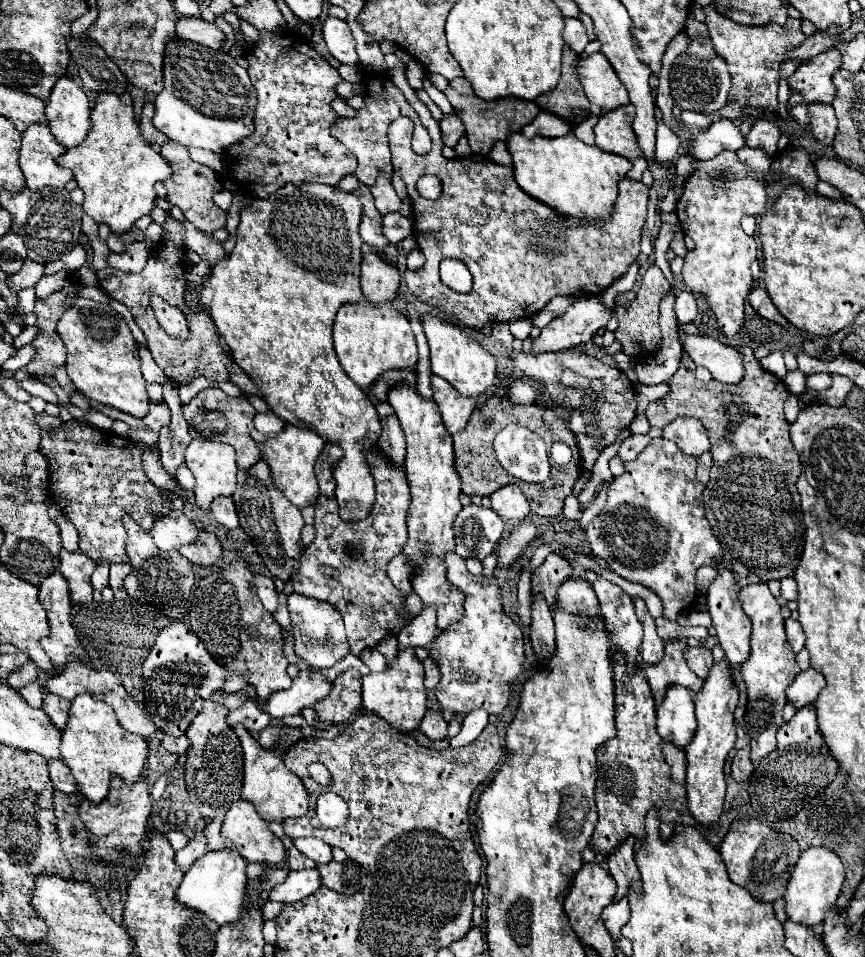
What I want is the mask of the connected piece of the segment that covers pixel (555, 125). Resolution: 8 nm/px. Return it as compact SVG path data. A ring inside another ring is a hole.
M539 112L537 118L523 128L525 136L565 136L571 132L571 124L565 124L561 116L549 116L549 112Z

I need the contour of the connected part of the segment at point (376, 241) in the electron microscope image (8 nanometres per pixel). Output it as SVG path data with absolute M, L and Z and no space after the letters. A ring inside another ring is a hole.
M361 186L359 190L353 190L353 194L363 204L363 220L361 220L361 226L359 226L359 234L361 234L363 242L369 244L369 246L373 246L377 252L383 252L391 242L381 232L381 218L383 216L377 212L369 188Z

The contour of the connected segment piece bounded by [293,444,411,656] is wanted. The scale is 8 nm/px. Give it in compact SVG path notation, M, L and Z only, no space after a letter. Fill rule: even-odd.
M325 444L315 462L315 474L321 488L315 504L315 540L303 550L301 568L293 576L293 588L297 594L329 602L343 616L349 648L355 656L359 656L365 648L375 648L383 638L399 634L409 622L409 616L405 614L405 596L401 596L401 590L389 580L387 564L393 556L401 554L407 540L405 518L411 494L409 482L405 482L403 466L393 464L377 446L373 446L371 450L365 450L365 458L375 478L375 504L365 520L341 520L333 480L333 466L341 460L341 456L343 452L337 444ZM325 566L335 568L339 576L329 578L323 572Z

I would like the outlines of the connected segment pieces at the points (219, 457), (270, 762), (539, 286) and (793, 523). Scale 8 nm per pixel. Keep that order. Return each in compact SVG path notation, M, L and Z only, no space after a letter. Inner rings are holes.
M193 440L185 450L185 464L195 476L195 502L207 510L215 496L231 496L235 490L235 452L229 444Z
M237 724L235 734L241 740L243 746L243 758L245 758L245 780L243 780L243 792L241 796L257 806L257 812L265 820L285 820L291 816L305 816L309 808L309 794L305 794L305 784L295 772L289 772L283 764L283 756L275 754L273 750L263 748L249 732L245 732L245 726Z
M399 62L395 68L389 70L389 78L393 84L403 92L403 96L409 100L411 108L419 114L421 124L429 130L433 148L425 156L417 156L411 148L411 132L413 122L409 118L397 118L389 126L389 146L393 154L393 166L401 172L401 178L407 184L407 192L413 200L413 214L415 214L415 240L419 250L425 254L427 262L421 270L405 270L403 280L407 288L421 298L423 302L431 304L439 318L451 320L459 326L469 328L483 328L489 320L497 322L511 322L519 318L535 316L551 298L555 296L593 296L601 294L609 284L613 284L617 278L621 278L633 260L639 256L639 240L641 230L647 218L647 202L649 202L649 188L643 182L633 182L629 178L623 178L619 182L619 196L613 206L613 212L607 220L579 220L579 218L565 218L555 208L547 208L547 204L541 204L537 198L529 196L519 188L513 176L511 166L501 166L495 162L489 162L485 158L445 158L441 154L443 140L439 132L437 120L431 116L427 106L417 100L415 90L409 86L405 76L405 64ZM425 174L433 174L441 180L443 192L437 200L427 200L417 192L417 180ZM443 258L457 258L463 260L473 274L473 290L469 294L457 294L449 290L439 280L439 262Z
M741 347L740 351L743 354L745 376L737 384L721 384L714 379L706 384L699 382L695 378L693 360L689 360L689 354L683 354L677 372L667 382L671 392L665 398L651 402L645 410L645 416L655 428L665 428L677 416L693 416L703 422L711 440L713 454L711 478L703 490L705 516L711 524L711 530L719 540L727 560L739 560L761 580L781 580L793 574L805 540L805 524L801 516L799 494L795 488L795 482L801 474L801 462L789 438L789 422L783 416L783 402L789 396L789 390L777 376L761 368L751 348Z

